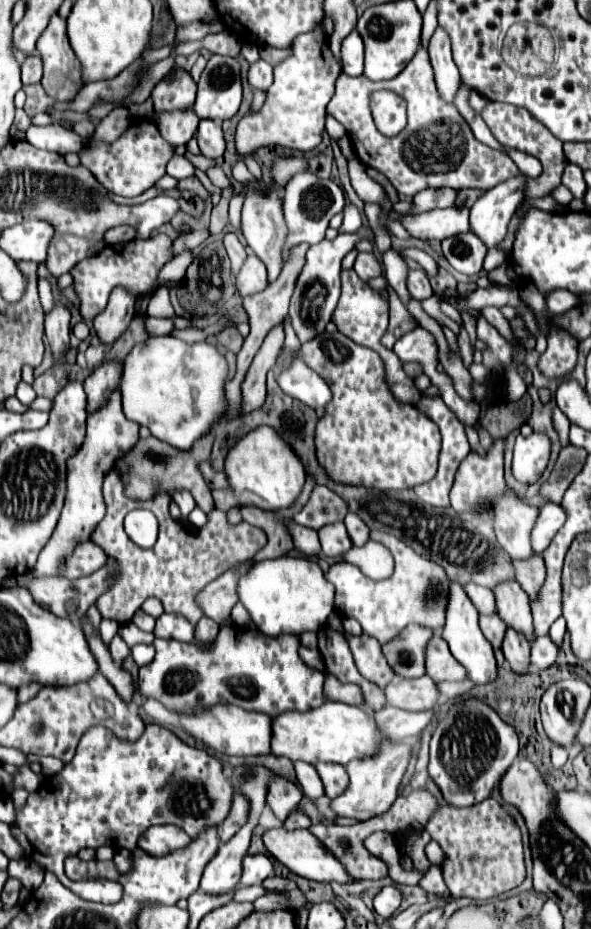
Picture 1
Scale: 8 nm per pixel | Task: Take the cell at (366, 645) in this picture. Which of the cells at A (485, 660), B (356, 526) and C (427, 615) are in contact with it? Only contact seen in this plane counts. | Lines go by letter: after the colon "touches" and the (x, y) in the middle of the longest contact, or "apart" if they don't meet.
A: apart
B: apart
C: touches (373, 638)

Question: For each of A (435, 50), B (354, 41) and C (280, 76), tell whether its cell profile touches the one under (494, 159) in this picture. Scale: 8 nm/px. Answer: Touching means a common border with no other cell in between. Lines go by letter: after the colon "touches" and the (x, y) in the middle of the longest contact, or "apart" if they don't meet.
A: touches (435, 79)
B: touches (352, 75)
C: touches (333, 93)

